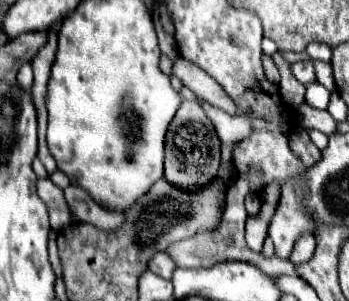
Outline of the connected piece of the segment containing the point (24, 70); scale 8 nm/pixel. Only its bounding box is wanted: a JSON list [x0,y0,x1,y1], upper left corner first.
[18,62,34,90]

